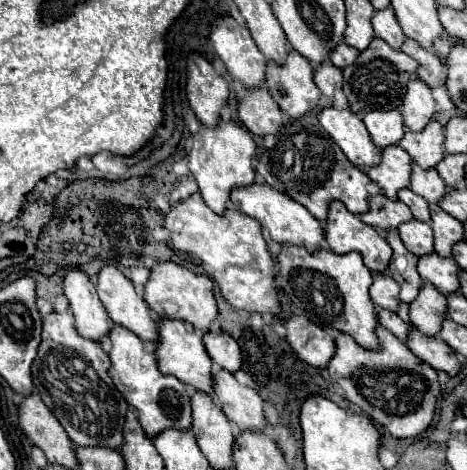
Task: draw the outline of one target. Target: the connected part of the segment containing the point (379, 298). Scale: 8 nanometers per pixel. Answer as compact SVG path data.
M382 273L382 277L372 277L372 287L370 287L370 297L372 297L372 303L376 307L382 307L382 309L390 309L390 311L396 311L400 299L398 299L398 283L388 275L388 273Z

